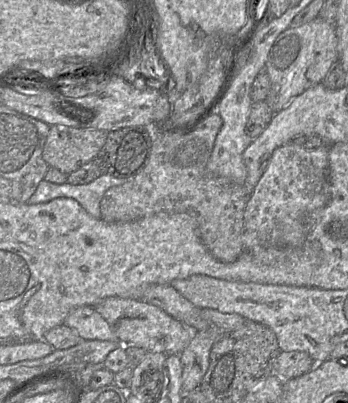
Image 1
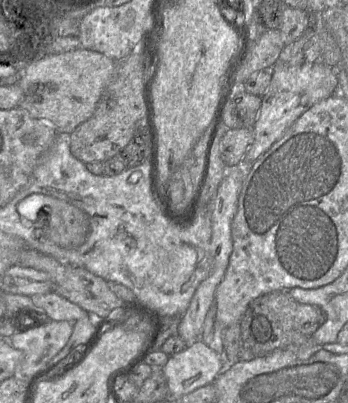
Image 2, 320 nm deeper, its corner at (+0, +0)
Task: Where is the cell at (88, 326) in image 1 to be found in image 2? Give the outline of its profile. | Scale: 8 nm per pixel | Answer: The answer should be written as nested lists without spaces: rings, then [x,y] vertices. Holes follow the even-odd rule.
[[[54,291],[30,297],[35,305],[45,310],[51,320],[76,322],[89,315],[86,310]]]

